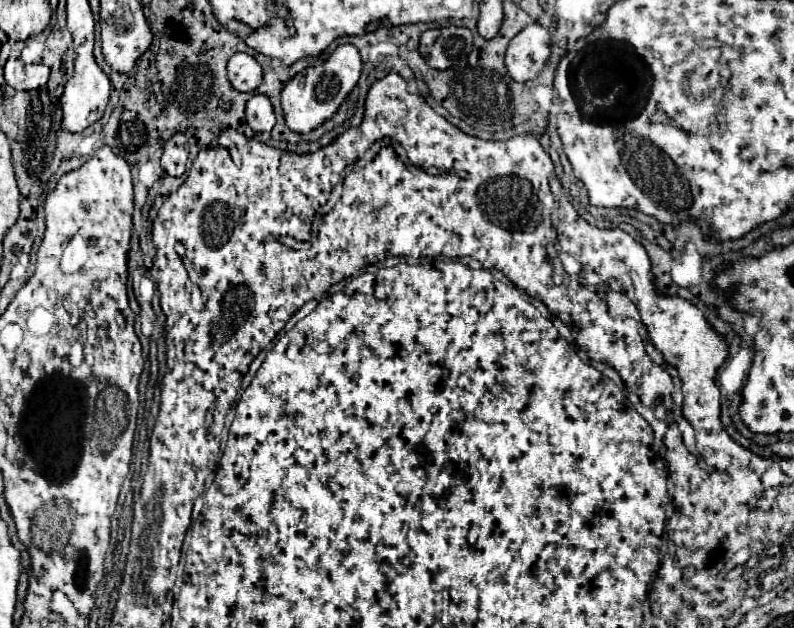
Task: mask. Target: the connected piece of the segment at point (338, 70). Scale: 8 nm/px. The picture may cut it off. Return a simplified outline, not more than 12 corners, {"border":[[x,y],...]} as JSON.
{"border":[[340,44],[282,90],[290,130],[326,122],[356,86],[358,48]]}

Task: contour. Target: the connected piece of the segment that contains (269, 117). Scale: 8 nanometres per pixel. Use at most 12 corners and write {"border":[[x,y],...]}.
{"border":[[266,94],[246,104],[246,122],[254,132],[270,132],[276,124]]}

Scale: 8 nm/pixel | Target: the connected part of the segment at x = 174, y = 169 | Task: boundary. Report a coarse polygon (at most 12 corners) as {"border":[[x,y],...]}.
{"border":[[178,132],[164,146],[162,168],[182,176],[188,140]]}

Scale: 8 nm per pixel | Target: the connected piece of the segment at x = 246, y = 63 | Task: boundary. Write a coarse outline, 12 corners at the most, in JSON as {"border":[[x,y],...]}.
{"border":[[238,52],[228,60],[228,80],[240,92],[254,92],[262,66]]}

